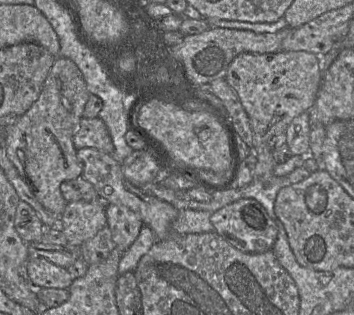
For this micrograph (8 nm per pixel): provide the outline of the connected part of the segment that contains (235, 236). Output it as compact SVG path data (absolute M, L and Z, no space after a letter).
M242 198L210 215L215 232L230 245L245 253L263 253L273 248L278 228L264 207L255 199Z

